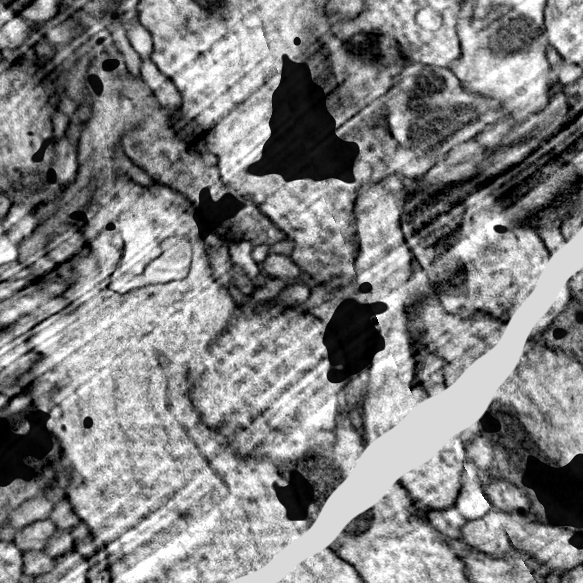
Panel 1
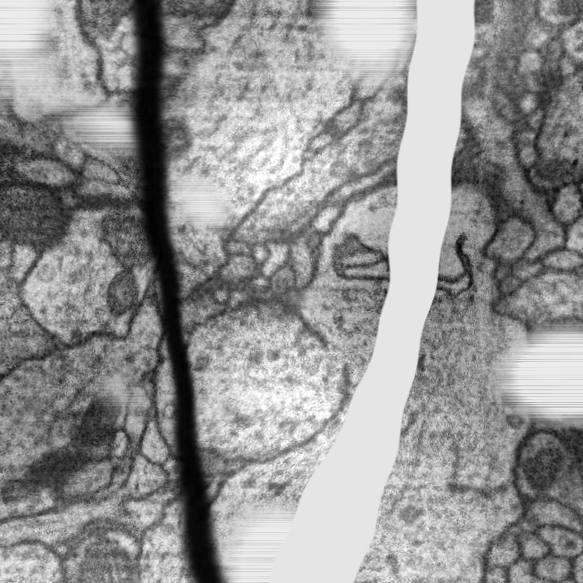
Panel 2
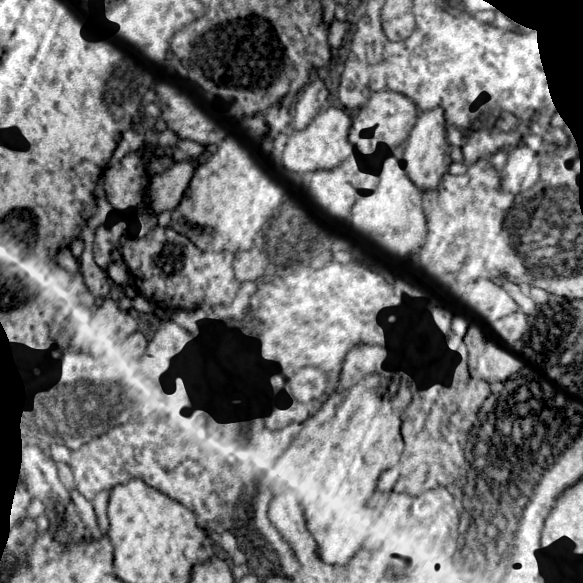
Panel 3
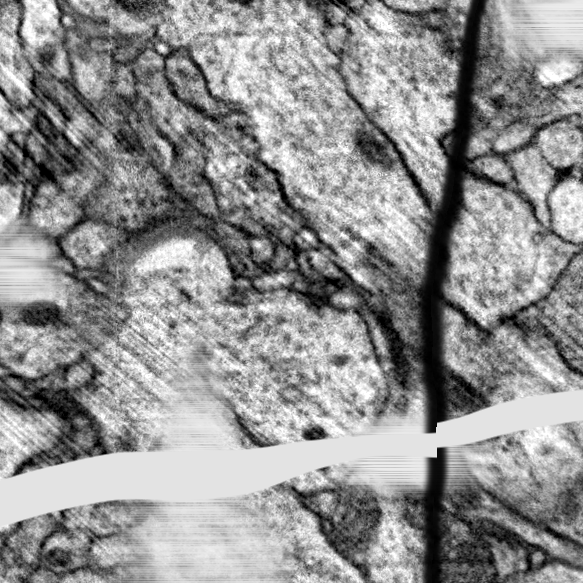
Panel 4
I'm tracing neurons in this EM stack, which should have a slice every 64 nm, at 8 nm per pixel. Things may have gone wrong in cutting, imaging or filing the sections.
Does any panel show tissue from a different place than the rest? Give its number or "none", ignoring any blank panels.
3

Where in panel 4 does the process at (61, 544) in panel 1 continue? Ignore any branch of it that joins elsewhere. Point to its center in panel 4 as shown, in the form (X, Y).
(110, 553)

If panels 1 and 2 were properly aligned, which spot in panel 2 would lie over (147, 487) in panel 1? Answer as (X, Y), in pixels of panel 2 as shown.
(445, 490)

